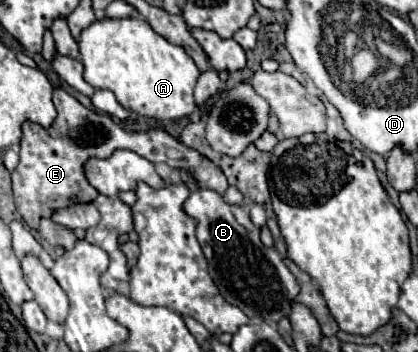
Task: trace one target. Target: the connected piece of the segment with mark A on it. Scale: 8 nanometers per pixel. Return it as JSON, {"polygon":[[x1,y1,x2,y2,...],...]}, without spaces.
{"polygon":[[98,19,80,37,80,55,84,63,84,77,96,89,108,89,116,95,118,103,144,117,154,117,160,121,176,121,194,113,194,85,200,75,200,69,194,65,192,57,178,47,160,37,146,21,142,19]]}

